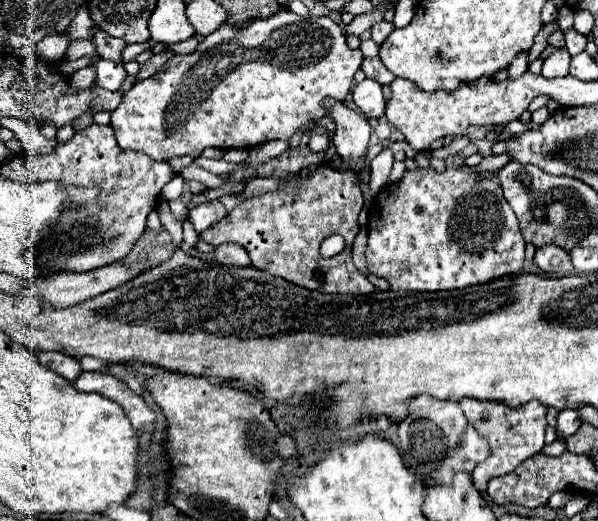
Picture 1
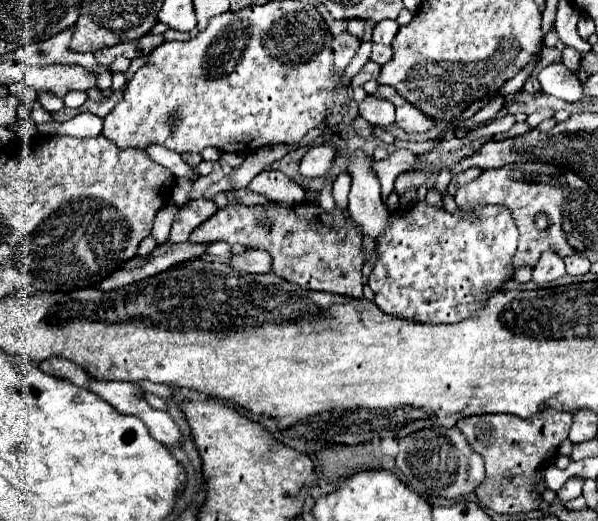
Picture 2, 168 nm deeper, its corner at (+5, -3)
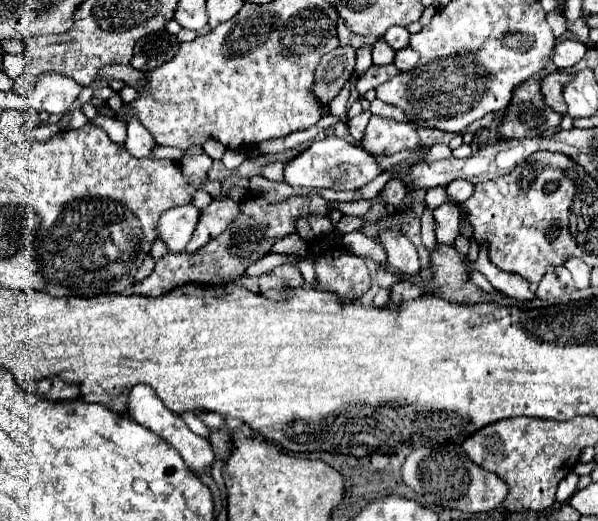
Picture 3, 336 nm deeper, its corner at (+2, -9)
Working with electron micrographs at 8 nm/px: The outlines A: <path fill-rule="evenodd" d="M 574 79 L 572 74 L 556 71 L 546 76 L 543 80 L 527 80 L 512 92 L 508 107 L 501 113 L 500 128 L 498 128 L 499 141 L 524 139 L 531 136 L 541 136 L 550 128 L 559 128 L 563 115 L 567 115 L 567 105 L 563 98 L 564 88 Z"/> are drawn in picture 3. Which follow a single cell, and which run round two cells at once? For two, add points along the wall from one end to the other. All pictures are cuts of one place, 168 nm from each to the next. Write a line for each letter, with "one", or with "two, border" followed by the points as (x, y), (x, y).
A: two, border (543, 80), (541, 90), (544, 102), (562, 115)

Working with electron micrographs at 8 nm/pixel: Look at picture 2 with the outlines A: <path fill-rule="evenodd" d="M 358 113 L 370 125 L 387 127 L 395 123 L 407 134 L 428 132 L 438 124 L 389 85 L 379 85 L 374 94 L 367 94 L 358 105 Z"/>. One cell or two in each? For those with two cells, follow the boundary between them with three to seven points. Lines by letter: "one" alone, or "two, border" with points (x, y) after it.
A: two, border (373, 94), (386, 99), (394, 107), (394, 122)

